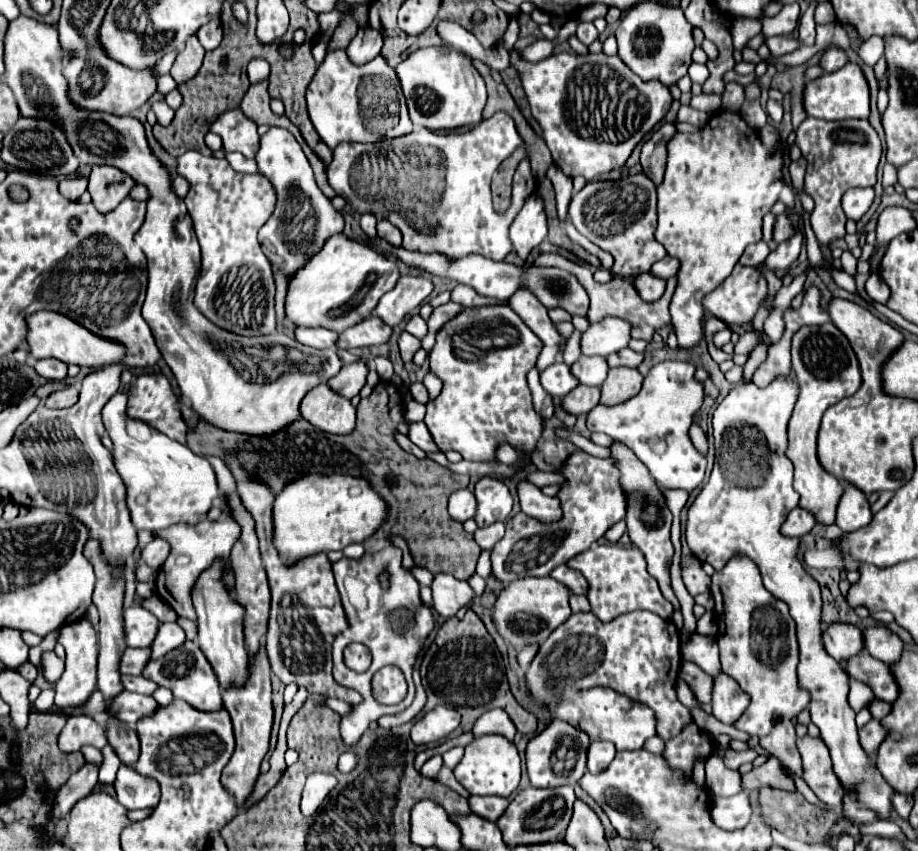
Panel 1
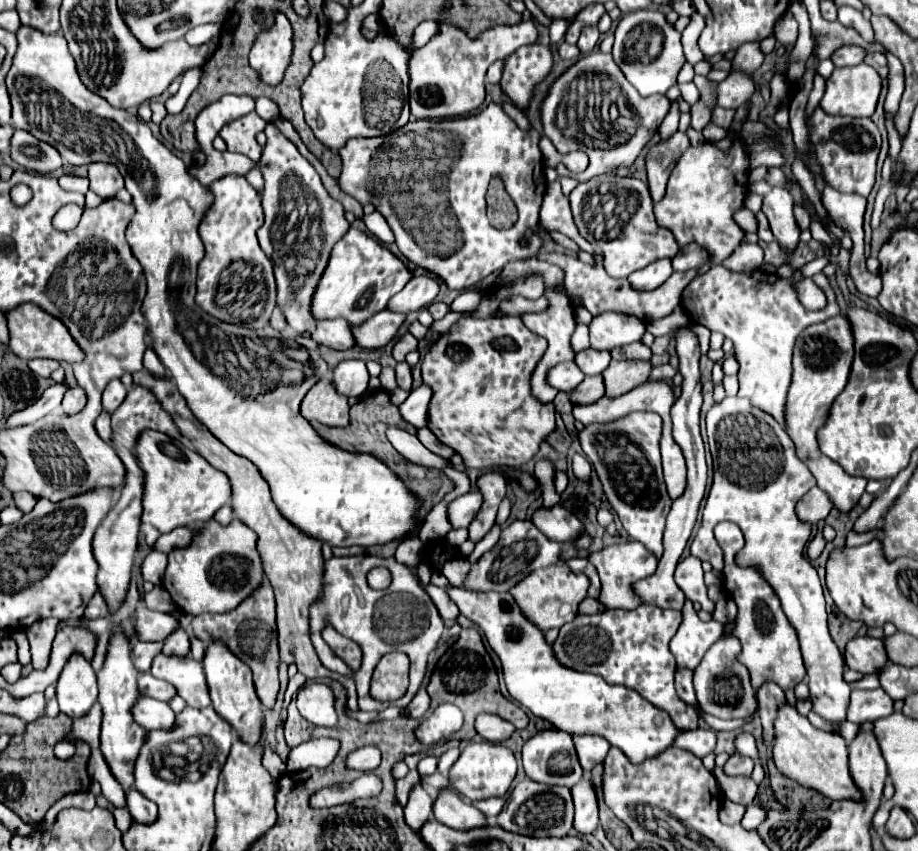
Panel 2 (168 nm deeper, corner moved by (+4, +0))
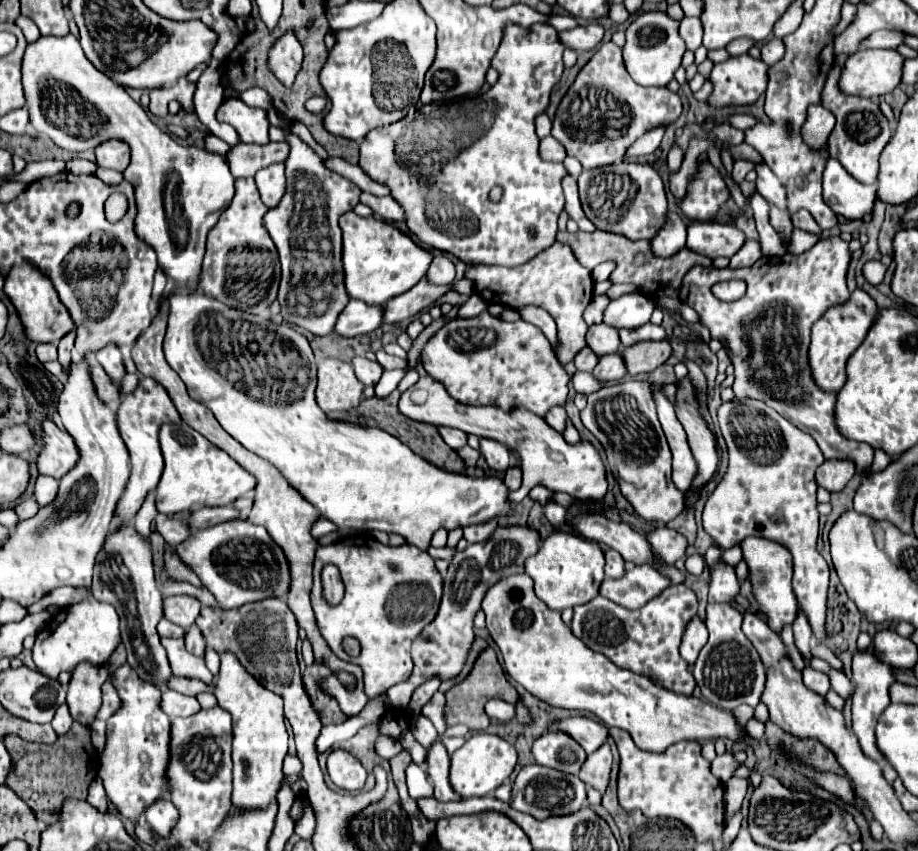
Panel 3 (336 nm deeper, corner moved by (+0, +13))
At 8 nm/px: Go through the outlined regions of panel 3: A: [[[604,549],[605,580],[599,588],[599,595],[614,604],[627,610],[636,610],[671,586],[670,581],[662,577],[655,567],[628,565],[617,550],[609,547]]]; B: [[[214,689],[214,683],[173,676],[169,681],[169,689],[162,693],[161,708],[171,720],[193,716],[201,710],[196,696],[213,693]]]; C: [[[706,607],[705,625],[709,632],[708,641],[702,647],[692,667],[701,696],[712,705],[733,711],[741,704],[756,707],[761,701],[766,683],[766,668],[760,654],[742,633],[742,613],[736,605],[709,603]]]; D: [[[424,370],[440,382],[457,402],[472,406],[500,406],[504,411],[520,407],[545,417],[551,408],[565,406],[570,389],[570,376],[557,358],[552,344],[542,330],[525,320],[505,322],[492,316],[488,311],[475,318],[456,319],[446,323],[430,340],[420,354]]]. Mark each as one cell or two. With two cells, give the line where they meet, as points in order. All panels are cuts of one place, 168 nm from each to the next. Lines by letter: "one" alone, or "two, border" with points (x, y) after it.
A: two, border (628, 565), (626, 573), (622, 576), (616, 578), (605, 577)
B: two, border (169, 689), (171, 688), (180, 693), (195, 697)
C: one
D: one

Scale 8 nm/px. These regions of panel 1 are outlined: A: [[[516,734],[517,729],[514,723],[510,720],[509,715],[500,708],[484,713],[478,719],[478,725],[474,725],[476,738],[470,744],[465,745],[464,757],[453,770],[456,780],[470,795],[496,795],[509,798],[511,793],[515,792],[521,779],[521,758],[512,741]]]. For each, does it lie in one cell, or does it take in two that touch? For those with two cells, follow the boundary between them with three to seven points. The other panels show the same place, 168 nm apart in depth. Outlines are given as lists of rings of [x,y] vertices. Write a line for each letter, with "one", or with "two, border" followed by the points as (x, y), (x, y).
A: two, border (476, 737), (483, 734), (499, 733), (511, 740)

